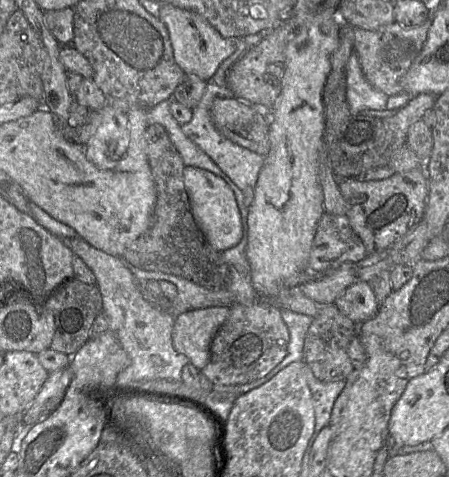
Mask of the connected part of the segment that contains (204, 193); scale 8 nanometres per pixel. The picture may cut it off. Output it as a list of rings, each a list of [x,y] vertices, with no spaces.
[[[192,166],[184,167],[183,179],[194,218],[210,245],[219,252],[236,246],[242,238],[241,216],[226,181],[208,170]]]

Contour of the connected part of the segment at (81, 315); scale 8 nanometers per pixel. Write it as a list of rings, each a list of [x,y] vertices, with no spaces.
[[[72,278],[64,283],[43,308],[49,310],[55,320],[55,333],[49,348],[72,356],[90,339],[92,324],[103,309],[102,296],[97,285],[86,284]]]

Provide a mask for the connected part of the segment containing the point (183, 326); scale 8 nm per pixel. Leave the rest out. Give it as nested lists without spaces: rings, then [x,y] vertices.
[[[226,306],[183,312],[175,317],[172,334],[174,347],[201,370],[209,360],[213,338],[228,318],[229,313],[230,307]]]

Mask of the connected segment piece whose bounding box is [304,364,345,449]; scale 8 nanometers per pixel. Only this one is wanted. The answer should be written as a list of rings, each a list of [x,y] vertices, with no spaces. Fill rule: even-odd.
[[[307,364],[304,373],[309,386],[315,413],[315,426],[306,449],[312,446],[320,431],[329,424],[334,403],[345,386],[344,380],[325,382],[316,378]]]

